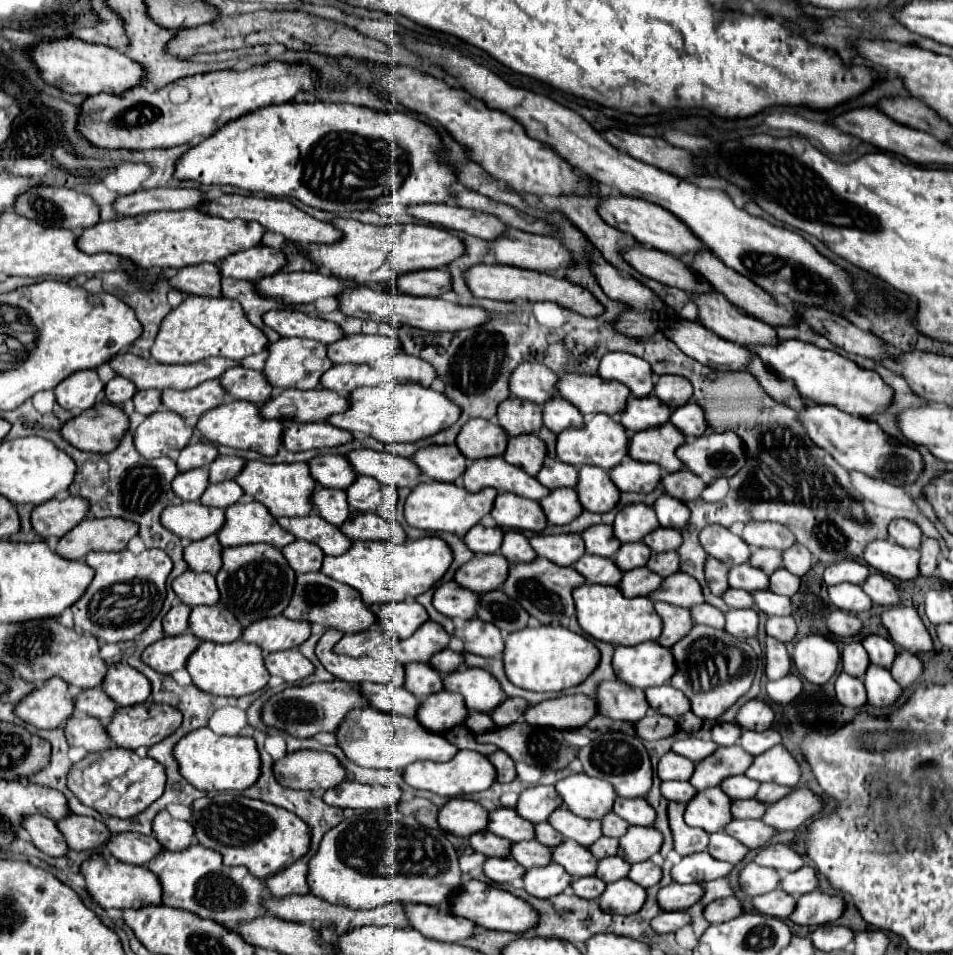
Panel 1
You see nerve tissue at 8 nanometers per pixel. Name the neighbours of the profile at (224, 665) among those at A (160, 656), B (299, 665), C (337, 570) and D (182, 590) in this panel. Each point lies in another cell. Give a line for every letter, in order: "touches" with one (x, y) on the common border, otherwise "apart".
A: touches (191, 653)
B: touches (264, 666)
C: apart
D: apart

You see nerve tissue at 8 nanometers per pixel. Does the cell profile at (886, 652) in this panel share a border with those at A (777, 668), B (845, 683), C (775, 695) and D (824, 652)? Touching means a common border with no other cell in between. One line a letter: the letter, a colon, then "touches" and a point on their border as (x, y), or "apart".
A: apart
B: apart
C: apart
D: apart

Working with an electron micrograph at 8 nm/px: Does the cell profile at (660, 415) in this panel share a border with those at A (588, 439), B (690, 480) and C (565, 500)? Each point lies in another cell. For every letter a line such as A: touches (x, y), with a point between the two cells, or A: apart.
A: touches (622, 425)
B: apart
C: apart

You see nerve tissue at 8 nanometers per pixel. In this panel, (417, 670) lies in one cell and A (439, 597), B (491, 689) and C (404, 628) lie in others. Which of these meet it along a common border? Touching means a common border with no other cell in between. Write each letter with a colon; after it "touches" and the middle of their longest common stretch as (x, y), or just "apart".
A: apart
B: touches (441, 682)
C: apart

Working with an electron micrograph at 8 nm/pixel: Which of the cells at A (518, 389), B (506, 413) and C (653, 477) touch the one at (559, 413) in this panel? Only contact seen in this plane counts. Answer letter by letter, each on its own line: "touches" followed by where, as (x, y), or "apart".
A: touches (548, 399)
B: touches (541, 416)
C: apart

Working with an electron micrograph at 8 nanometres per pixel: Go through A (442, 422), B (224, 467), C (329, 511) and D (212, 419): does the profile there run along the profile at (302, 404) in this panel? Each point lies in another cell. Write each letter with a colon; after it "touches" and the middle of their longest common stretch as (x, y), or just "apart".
A: touches (340, 411)
B: apart
C: apart
D: touches (259, 414)

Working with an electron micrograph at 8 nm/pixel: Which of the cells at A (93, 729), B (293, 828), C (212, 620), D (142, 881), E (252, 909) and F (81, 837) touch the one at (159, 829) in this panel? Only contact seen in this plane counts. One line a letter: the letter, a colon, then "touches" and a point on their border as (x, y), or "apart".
A: apart
B: touches (193, 830)
C: apart
D: apart
E: touches (179, 849)
F: apart

